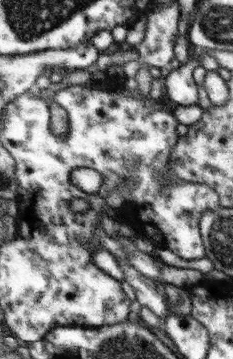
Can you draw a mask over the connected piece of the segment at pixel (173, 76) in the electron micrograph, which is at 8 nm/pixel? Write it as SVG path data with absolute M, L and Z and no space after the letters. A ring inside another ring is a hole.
M192 55L185 63L180 64L164 78L164 89L168 99L177 105L189 106L196 104L198 93L193 80L193 69L199 65L197 58Z

